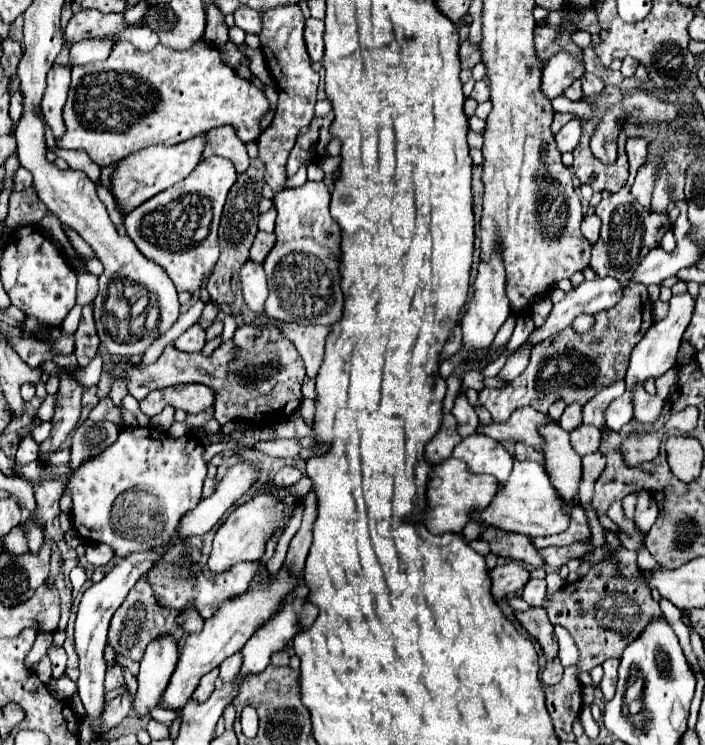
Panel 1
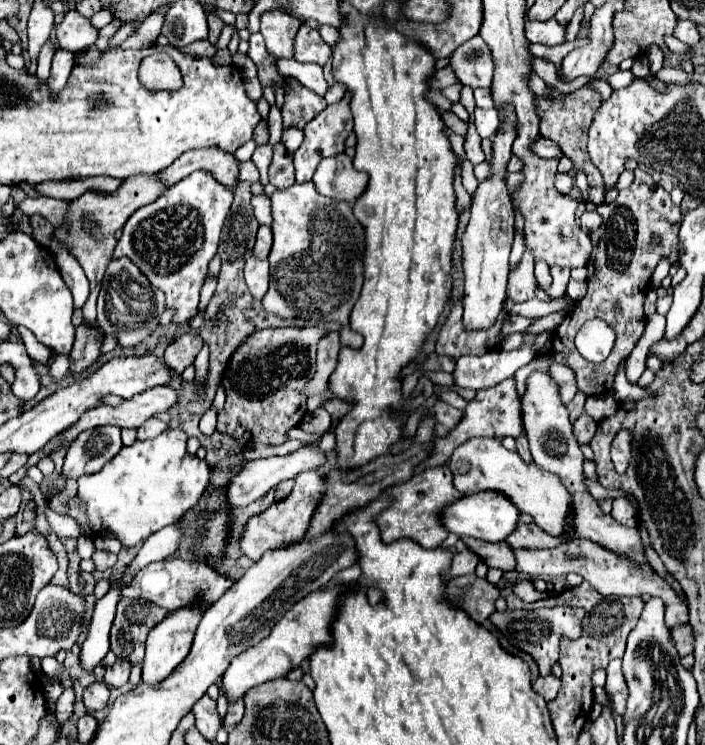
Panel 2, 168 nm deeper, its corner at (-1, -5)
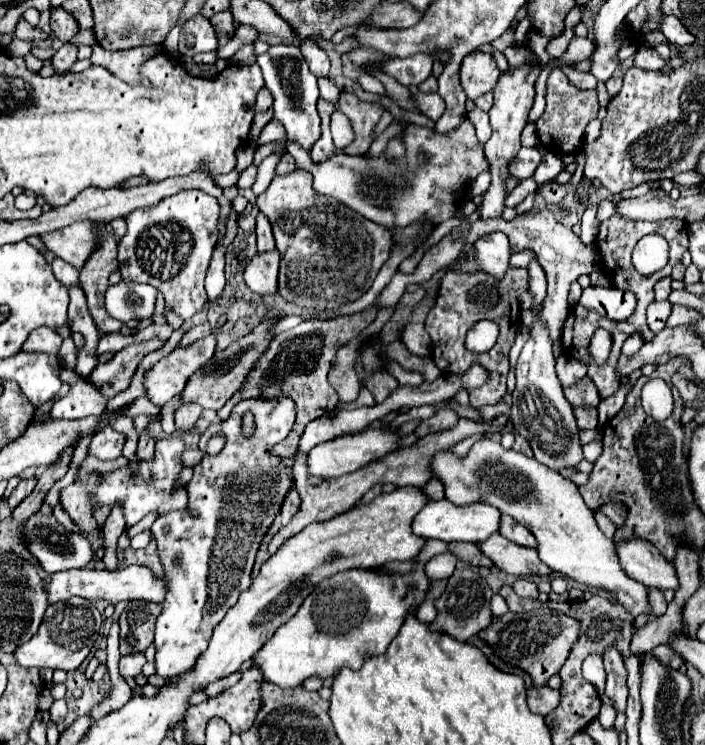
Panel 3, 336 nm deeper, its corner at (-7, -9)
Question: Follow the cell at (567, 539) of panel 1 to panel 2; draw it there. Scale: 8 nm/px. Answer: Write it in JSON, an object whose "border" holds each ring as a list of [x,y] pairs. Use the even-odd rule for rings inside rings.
{"border":[[[522,514],[516,530],[506,538],[506,542],[512,548],[554,548],[554,546],[560,546],[564,540],[554,540],[552,536],[546,536],[546,532],[542,532],[540,528],[534,528],[534,522],[530,520],[530,516]]]}

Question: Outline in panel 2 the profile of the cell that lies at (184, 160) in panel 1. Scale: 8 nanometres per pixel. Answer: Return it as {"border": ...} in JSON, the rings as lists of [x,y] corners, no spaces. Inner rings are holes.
{"border":[[[156,174],[154,176],[132,176],[130,180],[122,182],[122,186],[116,192],[106,194],[106,196],[102,196],[96,190],[88,190],[80,198],[70,202],[64,220],[58,224],[58,228],[54,228],[54,238],[62,244],[62,248],[66,248],[78,260],[86,278],[90,280],[90,296],[82,308],[86,320],[96,320],[96,298],[100,292],[100,282],[102,282],[106,266],[112,258],[112,250],[116,246],[114,232],[126,224],[130,214],[134,214],[138,208],[154,202],[164,190],[166,188],[162,188],[162,182],[158,180]],[[86,222],[92,224],[90,230],[86,228]]]}

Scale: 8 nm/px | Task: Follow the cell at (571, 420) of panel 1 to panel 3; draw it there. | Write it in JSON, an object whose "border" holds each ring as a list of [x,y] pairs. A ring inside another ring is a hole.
{"border":[[[584,378],[568,388],[564,388],[564,394],[566,394],[566,400],[576,406],[576,404],[588,404],[588,406],[598,406],[600,404],[600,396],[598,396],[598,390],[596,386],[592,384],[590,378]]]}

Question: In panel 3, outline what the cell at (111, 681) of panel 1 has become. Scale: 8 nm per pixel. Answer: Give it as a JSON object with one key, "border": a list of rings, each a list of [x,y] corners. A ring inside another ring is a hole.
{"border":[[[132,654],[132,656],[122,656],[120,658],[120,676],[122,678],[136,678],[142,672],[142,666],[146,664],[144,654]]]}

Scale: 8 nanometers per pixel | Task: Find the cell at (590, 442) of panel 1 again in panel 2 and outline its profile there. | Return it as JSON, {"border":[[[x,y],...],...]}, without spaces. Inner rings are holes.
{"border":[[[582,414],[574,422],[574,436],[580,444],[588,444],[594,438],[594,432],[596,432],[596,422],[588,414]]]}

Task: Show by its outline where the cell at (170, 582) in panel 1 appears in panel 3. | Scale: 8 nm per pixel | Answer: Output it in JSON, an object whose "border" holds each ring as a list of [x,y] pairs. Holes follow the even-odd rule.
{"border":[[[128,566],[122,570],[68,570],[68,572],[56,572],[48,580],[48,602],[68,600],[70,596],[82,596],[86,600],[108,600],[112,604],[118,602],[132,602],[132,600],[150,600],[156,604],[164,602],[166,596],[166,580],[156,576],[146,566]]]}

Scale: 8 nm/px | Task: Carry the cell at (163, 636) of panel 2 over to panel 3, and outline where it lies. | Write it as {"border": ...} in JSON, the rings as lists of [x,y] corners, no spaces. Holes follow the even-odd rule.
{"border":[[[254,398],[254,400],[240,402],[232,410],[232,414],[226,422],[212,424],[198,442],[198,448],[204,452],[204,458],[200,464],[194,466],[194,476],[186,486],[188,496],[190,496],[188,508],[182,512],[168,512],[166,516],[156,518],[154,526],[152,526],[152,534],[158,542],[158,554],[160,554],[160,560],[164,566],[164,578],[168,580],[168,594],[162,604],[162,614],[156,620],[156,640],[154,640],[154,646],[156,646],[154,664],[156,664],[156,674],[160,678],[164,678],[164,680],[174,678],[174,676],[190,670],[196,664],[196,658],[208,646],[214,626],[224,618],[228,608],[232,604],[236,604],[240,592],[244,592],[250,586],[250,572],[254,566],[258,544],[260,544],[262,536],[266,534],[266,530],[270,528],[274,516],[278,514],[278,510],[282,506],[286,492],[292,486],[290,470],[282,464],[282,460],[278,456],[268,454],[268,450],[276,442],[280,442],[288,436],[288,432],[292,430],[294,418],[296,418],[296,410],[294,410],[294,402],[290,398],[272,398],[272,400]],[[246,412],[252,412],[256,418],[254,436],[244,436],[244,432],[242,432],[242,416]],[[216,434],[226,436],[224,448],[260,448],[262,464],[252,464],[252,454],[234,454],[234,452],[226,452],[224,448],[216,456],[210,456],[206,452],[206,446],[208,446],[208,440]],[[194,510],[198,512],[198,516],[192,516]],[[212,556],[214,556],[214,570],[210,566]],[[190,564],[194,564],[194,578],[190,578]]]}

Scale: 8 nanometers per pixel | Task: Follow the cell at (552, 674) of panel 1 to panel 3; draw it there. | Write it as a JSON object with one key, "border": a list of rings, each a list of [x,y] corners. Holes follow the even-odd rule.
{"border":[[[534,686],[528,690],[528,708],[534,714],[550,714],[560,704],[560,692],[552,690],[550,686]]]}

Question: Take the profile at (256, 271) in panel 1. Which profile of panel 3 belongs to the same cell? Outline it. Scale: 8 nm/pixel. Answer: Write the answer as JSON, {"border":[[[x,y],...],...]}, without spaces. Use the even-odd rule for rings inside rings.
{"border":[[[278,250],[256,254],[244,270],[244,282],[248,284],[248,288],[262,296],[276,294],[276,290],[278,290],[278,262],[280,262]]]}

